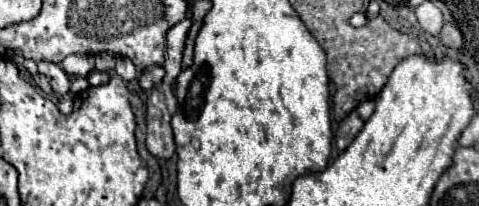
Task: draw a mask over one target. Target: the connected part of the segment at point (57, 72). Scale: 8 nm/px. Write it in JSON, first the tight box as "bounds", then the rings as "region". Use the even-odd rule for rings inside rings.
{"bounds":[39,60,69,96],"region":[[[41,60],[41,62],[39,62],[39,74],[43,74],[43,76],[49,78],[51,88],[55,90],[55,94],[63,96],[63,94],[69,92],[69,76],[65,74],[65,70],[63,70],[59,64]]]}

